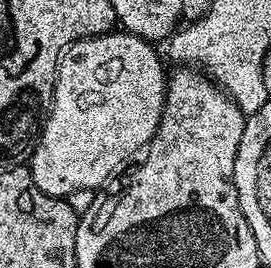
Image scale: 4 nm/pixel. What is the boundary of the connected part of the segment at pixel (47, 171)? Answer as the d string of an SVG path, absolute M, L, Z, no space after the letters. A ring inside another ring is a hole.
M112 31L74 41L63 50L55 73L55 89L45 114L47 122L29 160L33 183L37 183L45 195L67 199L72 196L70 193L79 193L82 189L99 189L138 149L140 152L150 145L161 123L169 76L168 70L163 70L164 58L161 53L159 58L155 49L158 48L152 42L137 35Z

